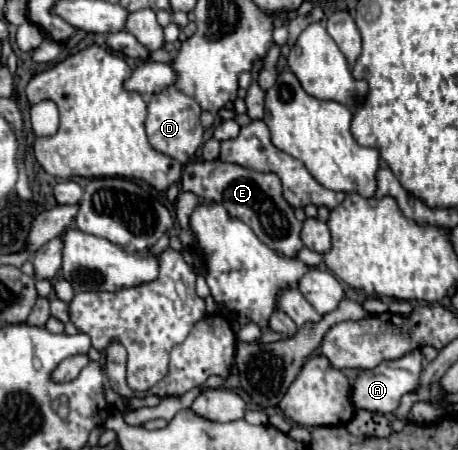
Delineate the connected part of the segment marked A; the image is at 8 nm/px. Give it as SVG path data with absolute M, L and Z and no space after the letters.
M414 349L414 351L406 353L400 359L382 361L374 369L358 371L356 379L350 383L350 397L352 397L354 407L370 411L370 413L392 413L398 407L400 397L418 387L420 371L422 371L422 353L420 353L420 349Z

